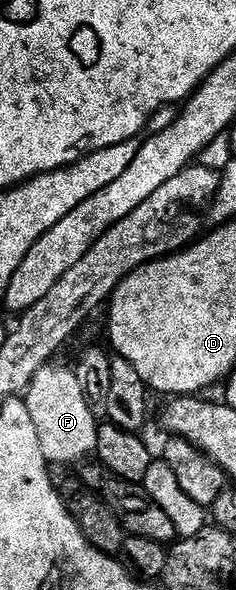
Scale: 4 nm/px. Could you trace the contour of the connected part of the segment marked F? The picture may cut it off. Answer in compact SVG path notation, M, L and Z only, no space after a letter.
M50 363L37 372L25 390L23 400L27 411L31 411L31 423L35 423L35 431L39 435L39 447L43 447L43 455L50 466L76 466L88 458L85 457L88 453L90 456L97 452L99 418L88 406L84 387L76 372L70 366L68 369L65 365L57 364Z

